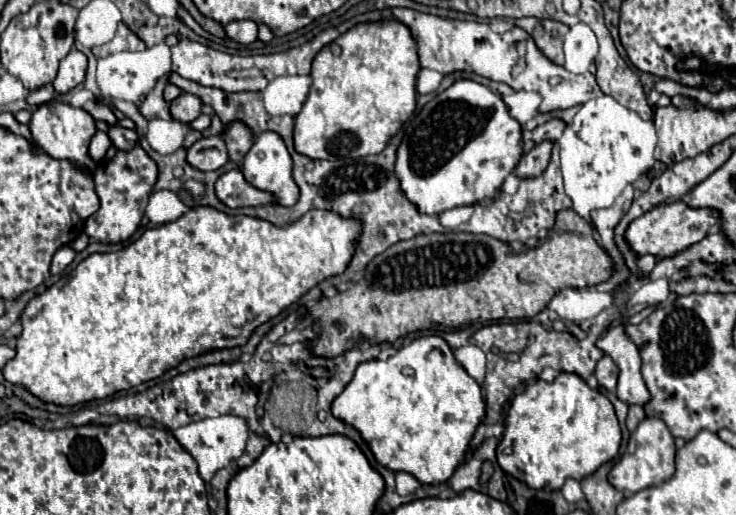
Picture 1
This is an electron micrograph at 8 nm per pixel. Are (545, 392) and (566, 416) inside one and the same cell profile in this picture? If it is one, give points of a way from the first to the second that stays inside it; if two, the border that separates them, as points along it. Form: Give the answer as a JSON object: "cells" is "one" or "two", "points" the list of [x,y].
{"cells":"one","points":[[544,412]]}

